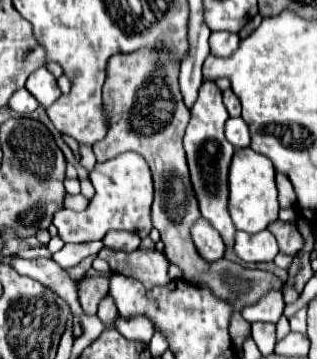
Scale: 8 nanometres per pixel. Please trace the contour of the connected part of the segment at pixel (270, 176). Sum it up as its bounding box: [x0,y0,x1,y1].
[229,148,279,234]

